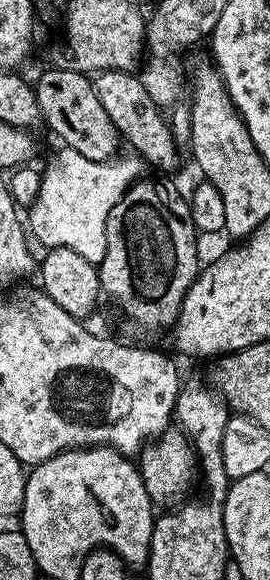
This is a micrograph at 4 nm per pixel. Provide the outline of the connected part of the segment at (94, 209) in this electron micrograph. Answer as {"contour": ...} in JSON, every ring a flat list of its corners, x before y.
{"contour":[[60,147,51,165,41,172,40,192,29,207,30,235,43,243,44,249,66,246,77,250,89,263,96,266,105,258,105,226,113,206,132,184,140,179,144,161,135,154,116,155,107,161,93,161,76,150]]}

